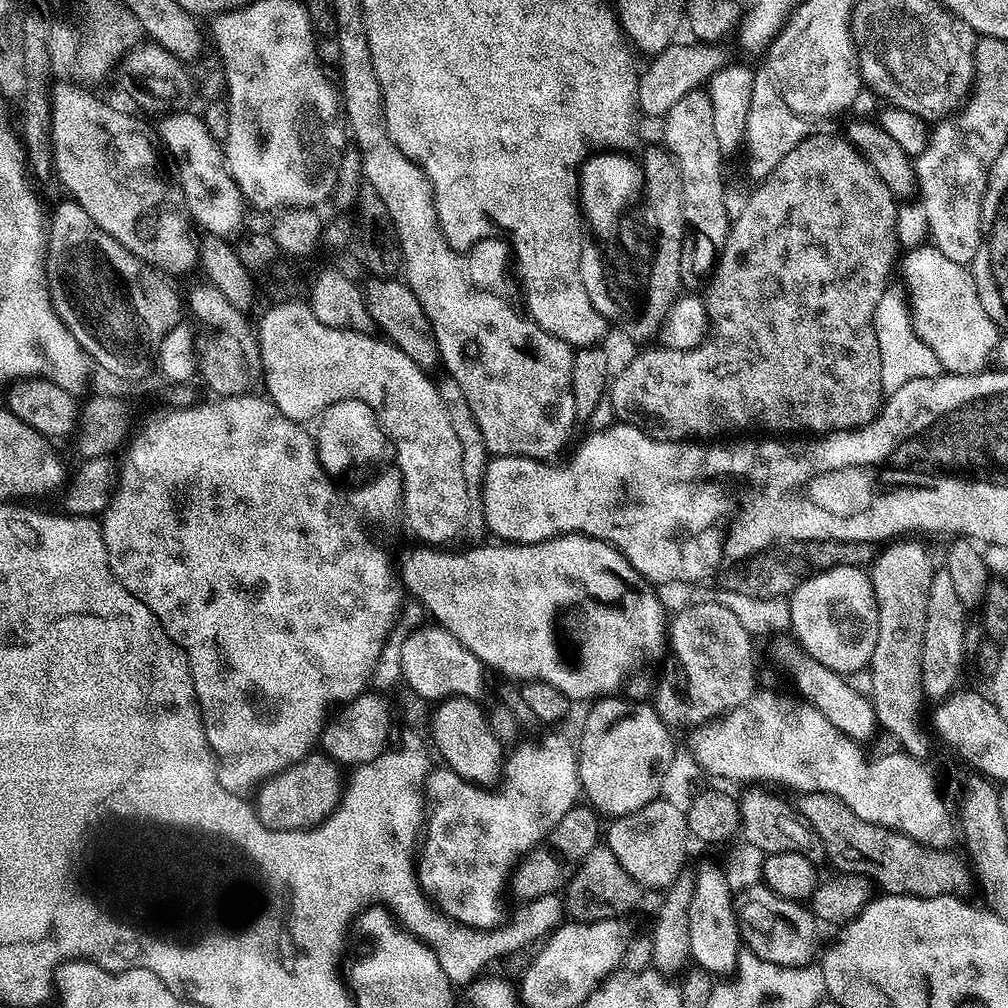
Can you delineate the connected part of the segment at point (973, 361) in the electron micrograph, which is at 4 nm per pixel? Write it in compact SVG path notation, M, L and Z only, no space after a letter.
M914 248L904 256L904 284L908 287L906 303L912 314L912 329L918 334L918 338L922 338L926 346L930 346L930 350L934 350L945 373L953 376L973 376L976 372L985 371L989 367L1002 332L986 314L986 310L982 310L978 286L971 271L958 262L937 261L924 262L923 254Z

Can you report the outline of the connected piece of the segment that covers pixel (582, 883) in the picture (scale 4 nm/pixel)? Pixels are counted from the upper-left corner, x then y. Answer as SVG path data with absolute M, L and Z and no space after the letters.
M598 846L582 858L582 862L576 867L576 872L571 876L563 889L564 904L573 921L589 924L599 920L614 920L627 917L627 912L640 900L642 889L639 884L622 870L618 858L607 846Z

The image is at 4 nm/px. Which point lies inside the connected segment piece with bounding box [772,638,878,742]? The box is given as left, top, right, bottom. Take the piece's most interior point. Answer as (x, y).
(842, 705)

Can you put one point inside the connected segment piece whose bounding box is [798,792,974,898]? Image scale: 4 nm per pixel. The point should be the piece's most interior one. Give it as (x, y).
(899, 865)

